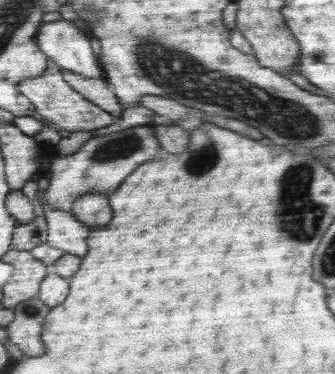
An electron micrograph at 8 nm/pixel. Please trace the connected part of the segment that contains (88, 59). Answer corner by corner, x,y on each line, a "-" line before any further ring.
60,18
44,22
36,35
38,47
56,67
80,77
106,81
99,58
90,46
91,37
73,21

